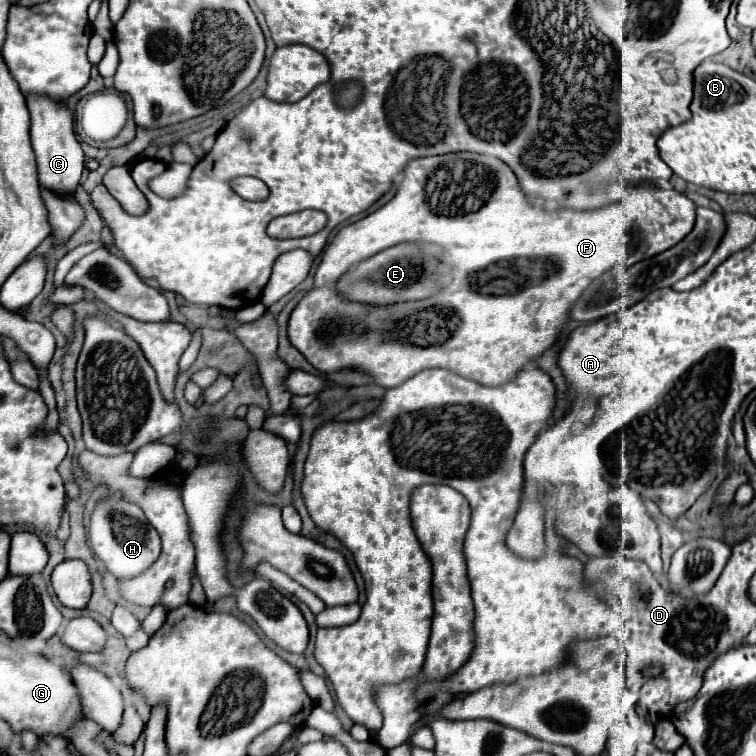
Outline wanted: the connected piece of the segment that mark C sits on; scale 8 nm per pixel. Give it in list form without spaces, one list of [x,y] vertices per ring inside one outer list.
[[[28,97],[26,103],[32,117],[30,137],[32,137],[32,149],[36,153],[40,185],[48,191],[58,193],[60,197],[74,197],[86,161],[84,161],[84,151],[80,147],[80,141],[74,133],[72,113],[66,109],[64,103],[54,103],[48,97]]]

